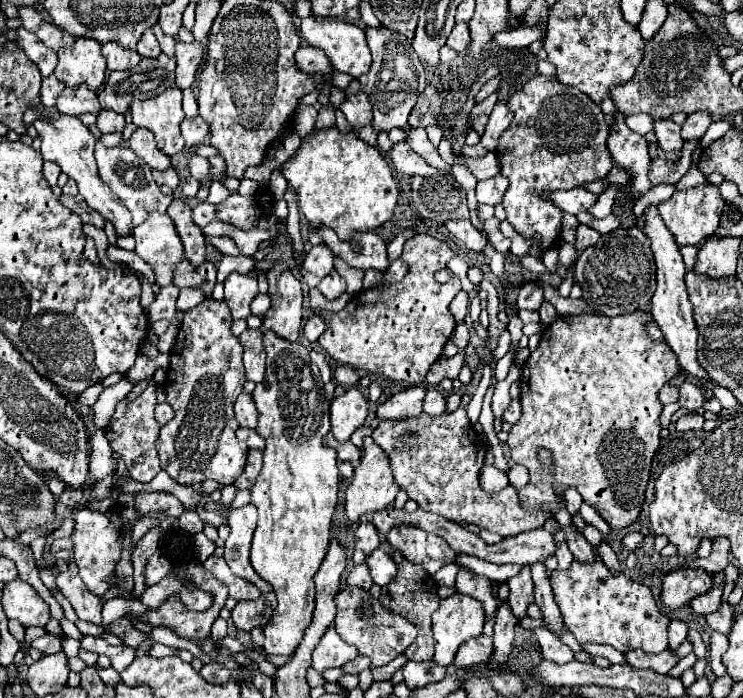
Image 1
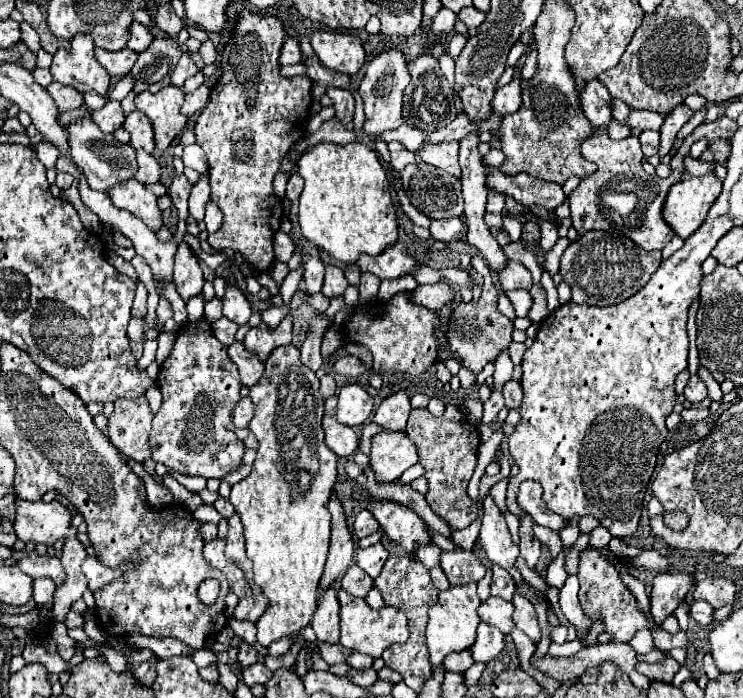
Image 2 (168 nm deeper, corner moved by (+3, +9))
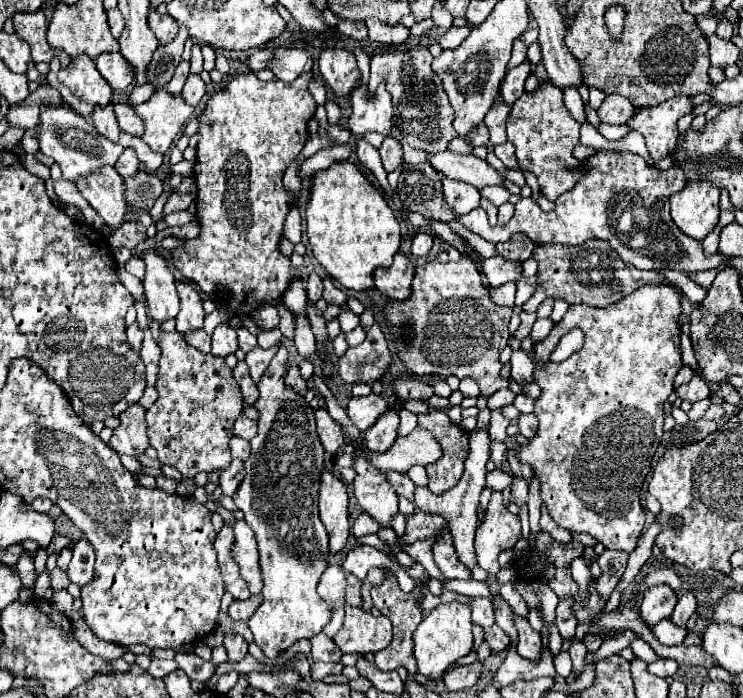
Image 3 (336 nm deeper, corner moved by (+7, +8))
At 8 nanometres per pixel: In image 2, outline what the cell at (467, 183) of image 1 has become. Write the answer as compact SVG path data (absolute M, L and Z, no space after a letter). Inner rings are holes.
M454 33L452 41L450 41L450 47L448 47L448 53L454 60L456 60L458 55L462 53L464 45L466 45L466 39L464 39L464 35L460 35L460 33Z

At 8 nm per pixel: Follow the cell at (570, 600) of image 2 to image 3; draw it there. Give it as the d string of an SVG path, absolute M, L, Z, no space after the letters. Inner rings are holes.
M572 638L572 646L570 646L570 656L572 656L572 674L574 680L580 678L582 670L584 670L584 660L586 660L586 646L578 640Z

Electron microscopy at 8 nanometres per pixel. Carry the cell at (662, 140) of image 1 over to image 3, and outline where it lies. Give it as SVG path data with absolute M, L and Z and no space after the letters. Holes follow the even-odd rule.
M608 94L598 108L598 118L604 124L626 124L626 120L632 118L632 114L634 114L634 108L628 102L628 98L618 94Z

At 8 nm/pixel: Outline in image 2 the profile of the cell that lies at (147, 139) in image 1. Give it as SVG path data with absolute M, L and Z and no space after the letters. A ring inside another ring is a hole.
M132 111L124 121L124 129L130 133L130 145L134 149L144 149L148 153L154 153L154 149L156 149L154 133L152 133L152 125L144 113Z

